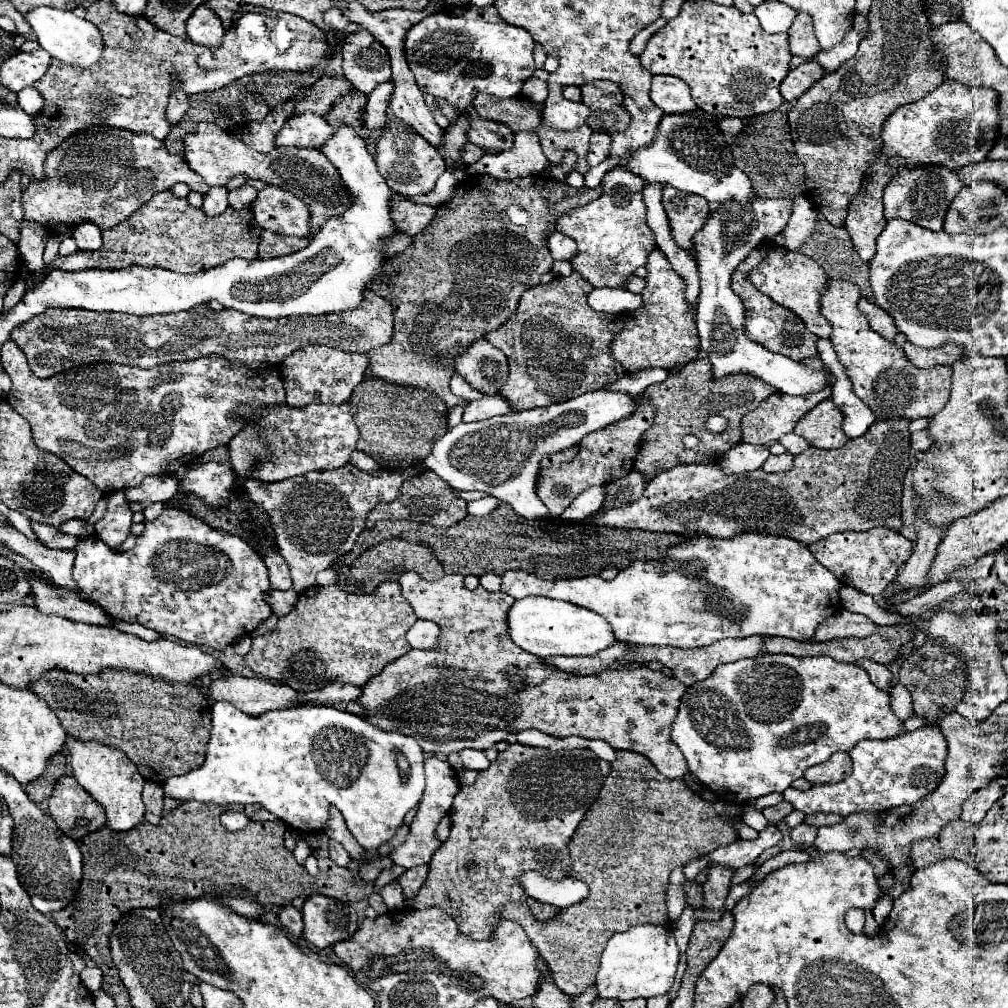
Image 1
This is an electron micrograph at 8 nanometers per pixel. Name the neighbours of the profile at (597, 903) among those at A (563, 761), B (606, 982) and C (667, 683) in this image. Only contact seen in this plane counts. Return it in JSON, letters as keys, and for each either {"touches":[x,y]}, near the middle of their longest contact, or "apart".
{"A":{"touches":[582,819]},"B":{"touches":[622,931]},"C":{"touches":[651,763]}}

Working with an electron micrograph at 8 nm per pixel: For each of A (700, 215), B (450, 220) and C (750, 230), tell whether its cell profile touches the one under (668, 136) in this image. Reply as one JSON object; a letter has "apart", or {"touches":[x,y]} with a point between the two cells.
{"A":{"touches":[689,192]},"B":{"touches":[592,188]},"C":{"touches":[737,203]}}

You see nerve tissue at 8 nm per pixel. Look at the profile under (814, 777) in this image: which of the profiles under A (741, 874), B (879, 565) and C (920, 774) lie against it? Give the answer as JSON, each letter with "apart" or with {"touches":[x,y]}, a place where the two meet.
{"A":"apart","B":"apart","C":{"touches":[841,780]}}

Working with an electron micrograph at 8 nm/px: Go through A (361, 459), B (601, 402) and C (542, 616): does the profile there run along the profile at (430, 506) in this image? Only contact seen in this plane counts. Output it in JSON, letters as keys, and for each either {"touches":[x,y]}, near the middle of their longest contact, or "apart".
{"A":"apart","B":{"touches":[438,476]},"C":"apart"}

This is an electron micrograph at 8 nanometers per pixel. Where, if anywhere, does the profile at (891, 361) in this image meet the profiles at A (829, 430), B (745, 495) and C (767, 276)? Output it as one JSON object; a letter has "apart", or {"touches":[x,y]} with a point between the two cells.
{"A":"apart","B":{"touches":[894,417]},"C":{"touches":[822,313]}}

